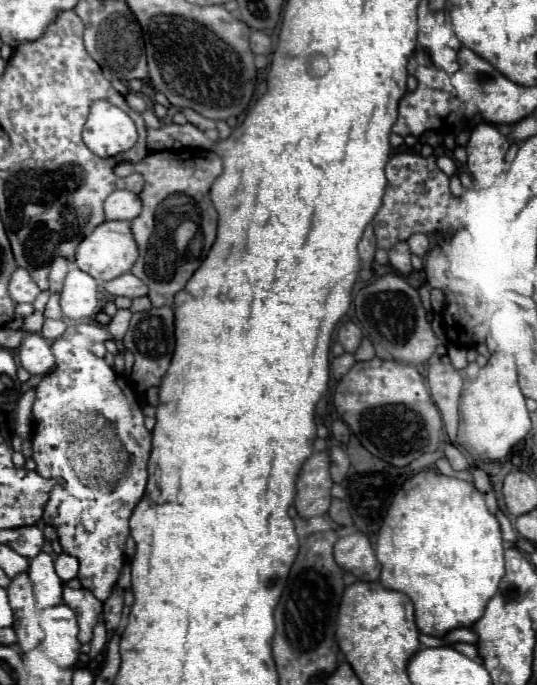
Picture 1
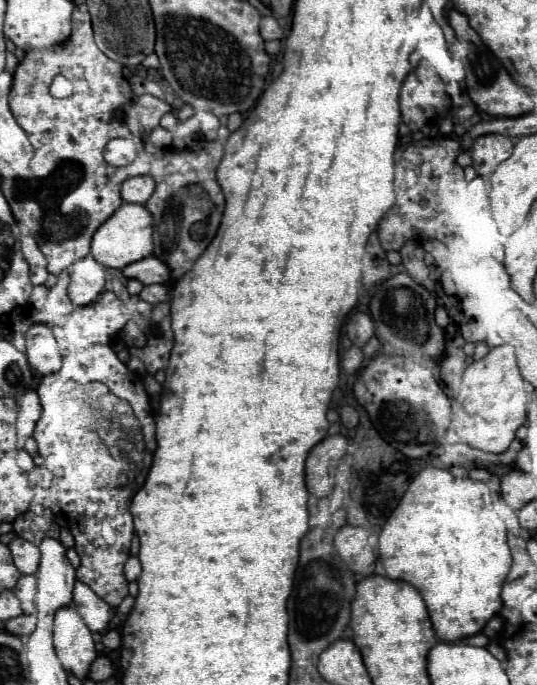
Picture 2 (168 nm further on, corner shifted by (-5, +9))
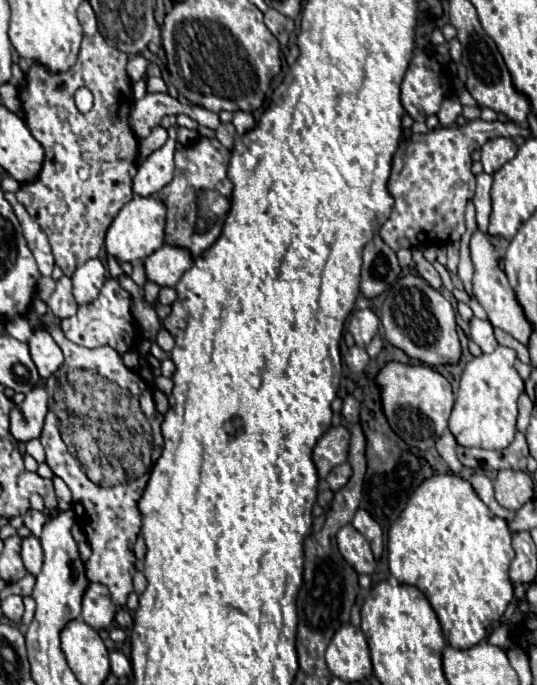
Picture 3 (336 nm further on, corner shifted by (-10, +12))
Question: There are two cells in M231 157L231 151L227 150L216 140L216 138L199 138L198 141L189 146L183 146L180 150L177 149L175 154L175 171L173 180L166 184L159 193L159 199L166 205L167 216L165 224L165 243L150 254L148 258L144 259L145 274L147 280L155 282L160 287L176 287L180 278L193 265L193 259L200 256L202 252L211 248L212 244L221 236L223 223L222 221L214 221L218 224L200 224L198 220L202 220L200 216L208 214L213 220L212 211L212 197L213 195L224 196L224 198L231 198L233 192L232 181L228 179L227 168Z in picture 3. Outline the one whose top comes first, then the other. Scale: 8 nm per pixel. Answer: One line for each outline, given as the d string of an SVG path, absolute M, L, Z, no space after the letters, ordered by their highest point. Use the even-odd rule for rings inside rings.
M199 138L198 141L189 146L183 146L180 150L177 149L175 154L175 171L173 180L166 184L159 193L159 199L166 205L167 216L165 224L165 244L186 248L192 254L193 259L200 256L202 252L211 248L212 244L221 236L223 223L222 221L214 221L218 224L200 224L198 220L202 220L200 216L208 214L213 220L212 197L213 195L224 196L231 198L233 192L232 181L228 179L227 168L231 157L231 151L227 150L216 140L216 138Z
M164 243L143 262L147 280L160 287L176 287L184 272L193 265L193 257L186 248Z

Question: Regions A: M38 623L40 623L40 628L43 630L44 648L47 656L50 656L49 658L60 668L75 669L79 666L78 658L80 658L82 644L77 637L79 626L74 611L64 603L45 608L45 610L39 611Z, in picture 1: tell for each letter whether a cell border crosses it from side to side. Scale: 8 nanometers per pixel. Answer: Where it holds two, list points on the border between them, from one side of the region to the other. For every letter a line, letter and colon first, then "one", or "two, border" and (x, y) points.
A: one

